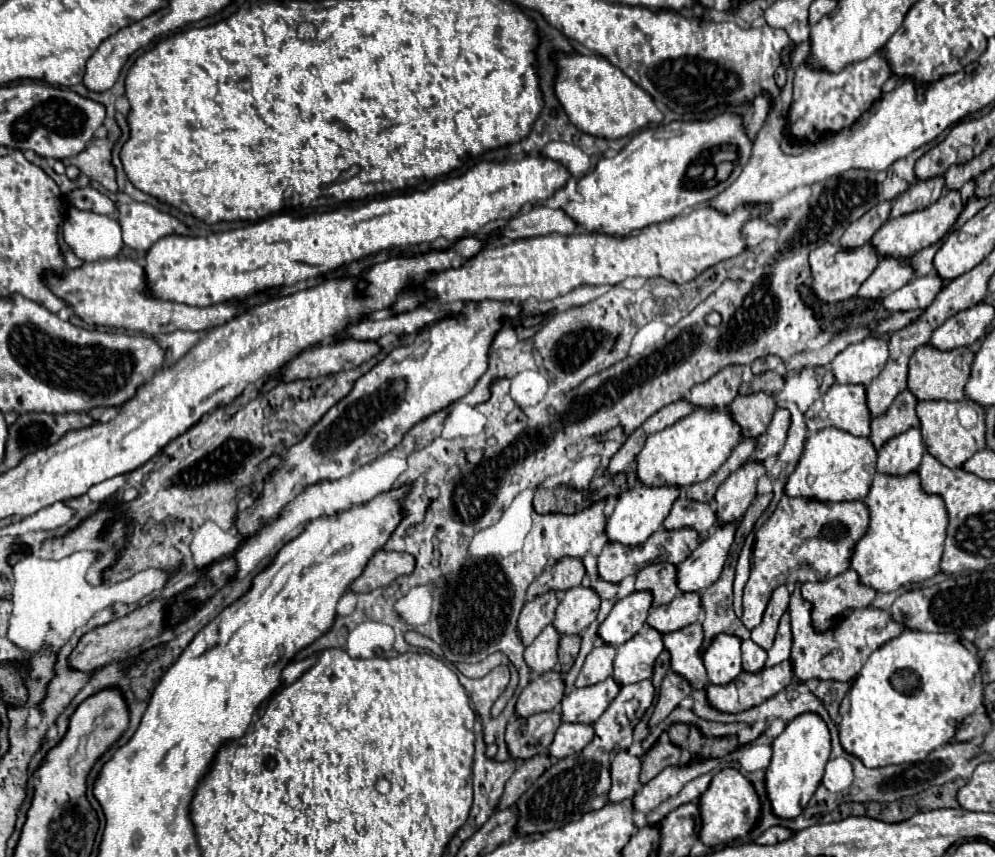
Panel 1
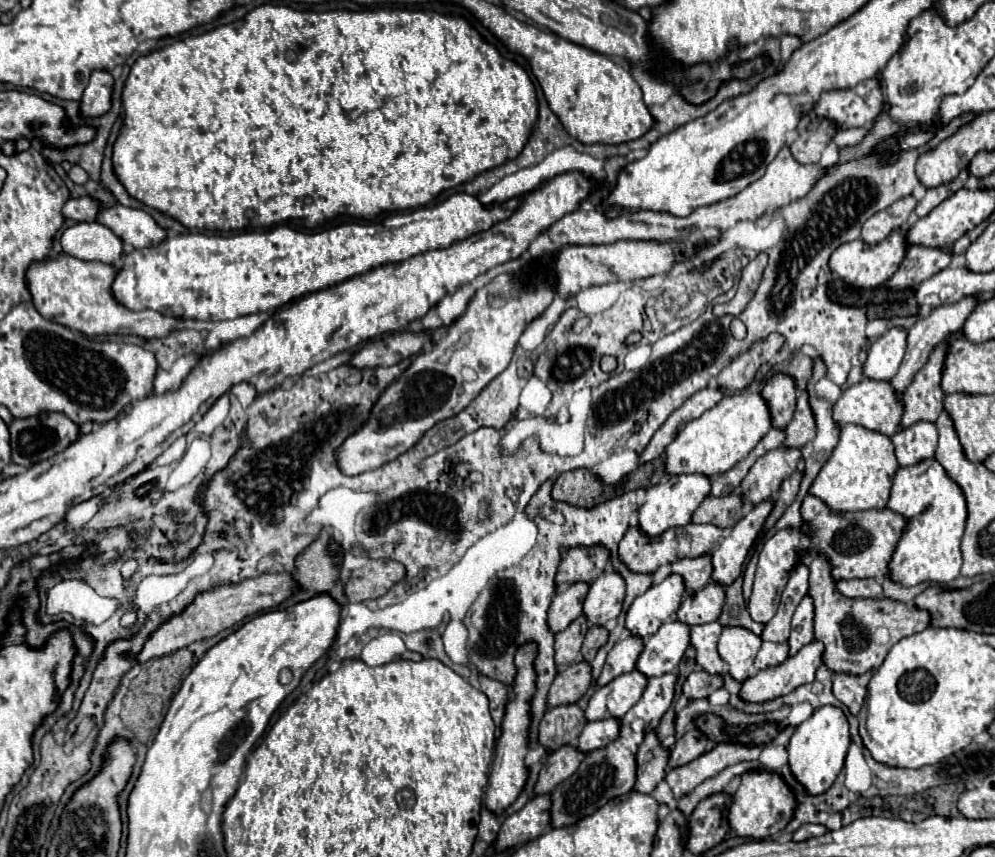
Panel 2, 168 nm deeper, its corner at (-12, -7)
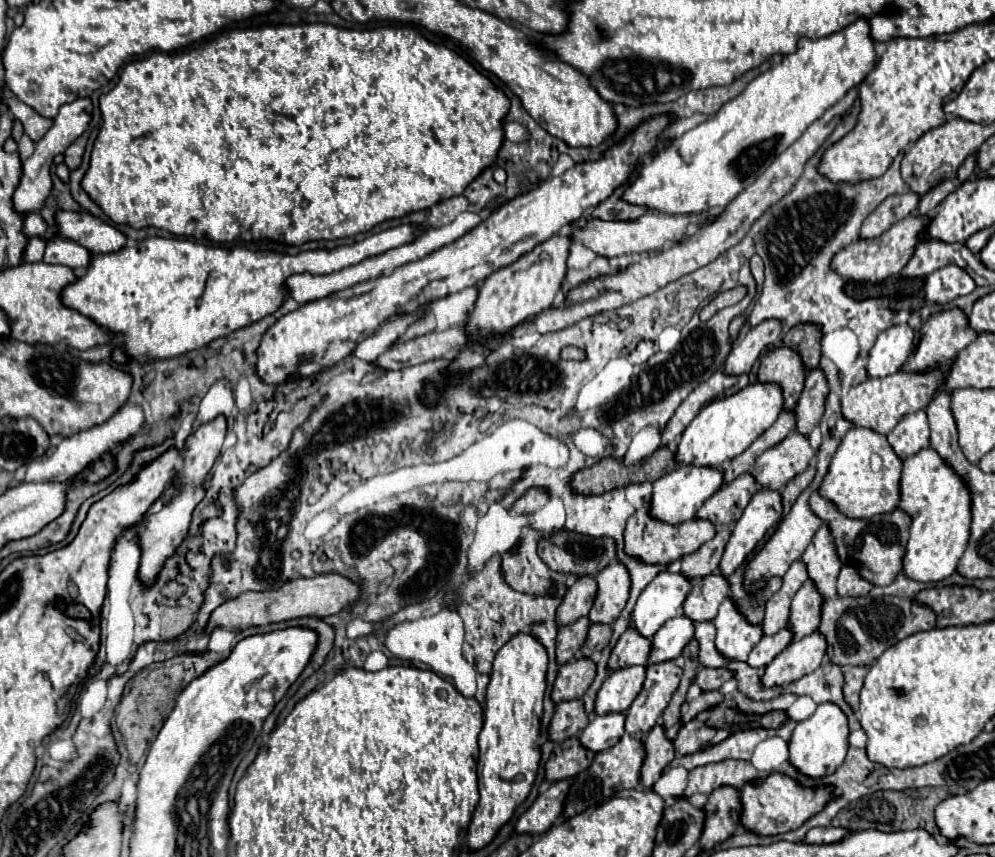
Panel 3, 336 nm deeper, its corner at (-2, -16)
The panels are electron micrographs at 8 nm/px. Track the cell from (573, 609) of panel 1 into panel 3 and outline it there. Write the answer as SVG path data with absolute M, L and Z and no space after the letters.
M616 560L608 564L602 572L598 572L596 580L598 580L598 594L588 618L600 624L612 624L628 602L630 572L622 562Z

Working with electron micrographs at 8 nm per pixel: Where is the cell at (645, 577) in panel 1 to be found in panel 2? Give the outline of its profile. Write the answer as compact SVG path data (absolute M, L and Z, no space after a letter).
M710 555L674 561L672 573L682 577L686 595L694 595L696 591L700 591L710 583Z

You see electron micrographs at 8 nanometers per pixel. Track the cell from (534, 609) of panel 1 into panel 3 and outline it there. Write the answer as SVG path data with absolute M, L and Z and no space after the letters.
M582 576L576 584L572 584L558 606L558 614L556 614L558 624L560 626L572 624L580 616L586 616L594 604L596 592L598 592L598 584L594 576Z

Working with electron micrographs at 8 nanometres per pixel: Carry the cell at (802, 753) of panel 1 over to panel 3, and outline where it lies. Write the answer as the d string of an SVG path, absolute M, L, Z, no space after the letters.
M824 702L816 708L816 712L798 722L796 730L792 732L792 738L790 738L790 762L806 776L812 776L812 778L822 778L826 774L832 774L846 758L846 752L848 752L848 734L850 734L850 728L848 728L848 718L846 714L840 710L838 704L834 702Z

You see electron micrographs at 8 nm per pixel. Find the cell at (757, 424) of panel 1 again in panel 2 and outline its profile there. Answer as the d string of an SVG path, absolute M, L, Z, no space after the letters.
M774 375L766 381L762 389L762 399L766 401L772 417L772 427L784 429L790 423L796 407L796 387L786 379L786 375Z

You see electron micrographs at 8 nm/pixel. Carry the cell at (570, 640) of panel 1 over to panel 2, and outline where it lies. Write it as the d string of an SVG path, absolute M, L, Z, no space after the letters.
M590 627L584 643L582 643L582 659L586 663L592 663L596 657L596 651L608 641L608 631L604 627Z

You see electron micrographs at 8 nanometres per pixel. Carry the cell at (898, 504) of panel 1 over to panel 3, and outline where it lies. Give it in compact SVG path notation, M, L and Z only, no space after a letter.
M922 448L904 460L900 492L900 508L912 516L902 572L912 576L912 580L940 582L956 570L958 560L968 546L972 492L968 490L964 478L932 448Z

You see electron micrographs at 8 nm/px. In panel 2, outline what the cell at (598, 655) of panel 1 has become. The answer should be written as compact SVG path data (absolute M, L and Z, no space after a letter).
M630 635L628 639L616 643L612 647L612 651L608 653L606 657L606 663L604 663L604 669L596 681L598 687L604 687L608 685L612 679L624 675L624 673L630 673L636 665L636 659L642 651L642 639L638 639L636 635Z

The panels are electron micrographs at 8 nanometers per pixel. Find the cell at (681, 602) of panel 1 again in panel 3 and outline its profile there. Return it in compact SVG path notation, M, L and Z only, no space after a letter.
M708 574L700 580L694 580L692 590L684 602L684 616L694 622L714 620L718 606L730 594L730 584L722 574Z

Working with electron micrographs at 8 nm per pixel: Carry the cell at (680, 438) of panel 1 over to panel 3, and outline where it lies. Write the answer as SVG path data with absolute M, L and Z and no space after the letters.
M754 382L732 396L708 404L684 430L676 448L676 460L682 464L720 468L726 460L742 454L764 430L768 430L784 410L782 386L776 382Z

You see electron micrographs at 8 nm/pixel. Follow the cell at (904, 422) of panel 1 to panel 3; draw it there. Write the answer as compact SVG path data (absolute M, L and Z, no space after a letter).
M950 308L950 310L942 310L938 314L932 314L920 328L920 342L916 346L916 352L910 354L910 358L906 360L904 368L910 372L920 372L920 370L928 370L928 368L942 368L948 370L948 364L952 360L956 360L958 352L962 348L966 348L970 342L976 340L976 332L970 328L968 324L968 316L964 314L964 310L960 308Z

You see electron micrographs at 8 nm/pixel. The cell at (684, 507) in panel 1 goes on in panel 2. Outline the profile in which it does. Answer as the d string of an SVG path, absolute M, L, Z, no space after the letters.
M732 493L726 497L706 497L692 515L692 523L712 523L720 529L734 527L742 517L742 499Z

